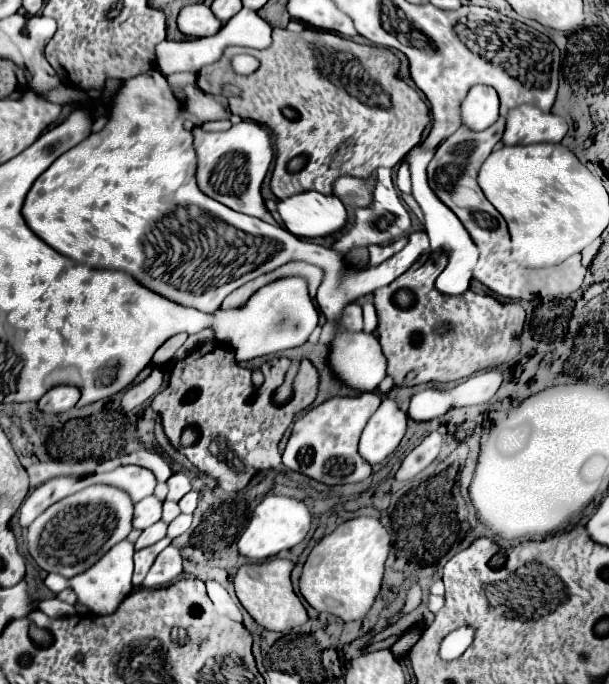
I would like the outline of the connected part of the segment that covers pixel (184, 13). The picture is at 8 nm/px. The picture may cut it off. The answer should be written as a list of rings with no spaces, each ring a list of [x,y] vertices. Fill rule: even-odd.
[[[205,3],[183,7],[177,17],[177,25],[185,35],[191,35],[191,37],[215,35],[223,27],[223,23],[213,15],[213,11]]]

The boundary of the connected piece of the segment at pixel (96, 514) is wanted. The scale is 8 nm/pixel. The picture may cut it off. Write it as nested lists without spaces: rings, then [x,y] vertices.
[[[91,485],[47,507],[29,525],[29,553],[47,573],[75,577],[93,567],[113,545],[127,539],[133,529],[131,519],[133,499],[125,491],[109,485]]]

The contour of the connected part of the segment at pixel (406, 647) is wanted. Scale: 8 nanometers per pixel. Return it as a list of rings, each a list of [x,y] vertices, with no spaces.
[[[417,625],[409,631],[409,633],[405,633],[393,647],[391,647],[391,651],[393,651],[393,655],[395,657],[401,657],[401,655],[407,655],[411,649],[413,649],[413,645],[419,641],[419,637],[423,635],[423,629],[419,629]]]

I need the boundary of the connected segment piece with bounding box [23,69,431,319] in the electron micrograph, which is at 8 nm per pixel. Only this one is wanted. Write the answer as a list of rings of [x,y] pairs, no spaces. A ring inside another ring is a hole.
[[[155,69],[125,81],[121,91],[113,99],[113,109],[111,109],[107,127],[103,127],[99,133],[89,135],[85,141],[81,141],[81,145],[75,145],[73,149],[63,153],[33,183],[29,195],[25,199],[25,205],[23,205],[23,217],[25,217],[27,225],[31,227],[31,231],[39,239],[43,239],[47,245],[51,245],[55,251],[59,251],[61,255],[65,255],[77,263],[85,263],[85,265],[97,267],[97,269],[125,271],[131,277],[135,277],[141,285],[145,285],[147,289],[151,289],[151,291],[155,291],[175,303],[181,303],[185,307],[195,307],[205,313],[215,313],[221,307],[223,299],[229,293],[233,293],[235,289],[239,289],[241,285],[245,285],[247,281],[251,281],[259,275],[265,275],[285,263],[305,261],[305,263],[313,263],[323,269],[324,279],[317,291],[316,300],[327,319],[337,319],[337,317],[341,317],[343,309],[349,303],[353,303],[353,299],[373,293],[375,289],[379,289],[383,285],[389,285],[399,275],[403,275],[423,253],[425,255],[431,253],[427,233],[417,231],[417,233],[409,235],[407,247],[401,249],[395,257],[383,261],[377,267],[367,267],[363,271],[355,271],[355,269],[347,269],[343,263],[343,257],[337,255],[337,251],[333,251],[333,249],[327,249],[327,247],[311,243],[311,241],[303,241],[303,239],[291,235],[289,231],[279,229],[277,225],[269,225],[261,219],[237,213],[237,211],[209,199],[197,187],[197,181],[195,181],[197,155],[193,149],[193,135],[191,135],[191,131],[185,129],[183,123],[193,121],[193,125],[197,127],[203,121],[229,119],[231,117],[229,101],[225,95],[215,97],[215,95],[203,93],[195,83],[185,85],[183,93],[185,93],[185,101],[179,101],[173,95],[169,81]],[[189,207],[201,209],[199,211],[201,219],[199,217],[193,219],[189,215],[185,217],[183,209],[189,209]],[[169,215],[173,215],[175,219],[161,223]],[[207,215],[211,215],[213,219],[219,219],[225,225],[231,225],[235,231],[243,231],[245,237],[251,239],[251,243],[219,243],[217,241],[217,253],[211,253],[209,251],[211,243],[207,241],[207,231],[205,231],[205,227],[201,231],[201,223],[199,223],[199,221],[207,221]],[[191,223],[199,225],[195,229],[195,233],[189,227]]]

